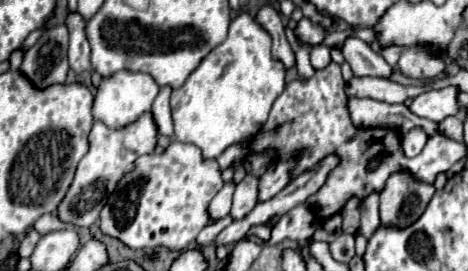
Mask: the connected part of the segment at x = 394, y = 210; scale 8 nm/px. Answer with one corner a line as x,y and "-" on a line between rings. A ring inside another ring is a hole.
398,171
386,181
386,189
380,193
380,221
382,225
396,225
406,229
412,221
420,219
420,213
428,207
434,195
434,185
418,183
408,171

